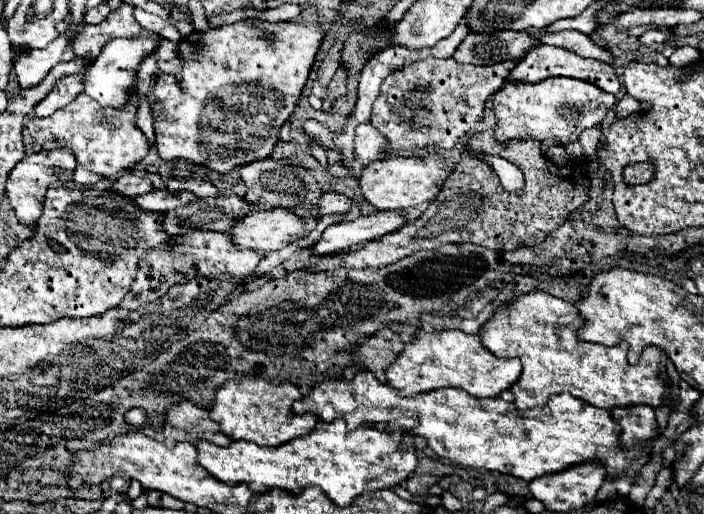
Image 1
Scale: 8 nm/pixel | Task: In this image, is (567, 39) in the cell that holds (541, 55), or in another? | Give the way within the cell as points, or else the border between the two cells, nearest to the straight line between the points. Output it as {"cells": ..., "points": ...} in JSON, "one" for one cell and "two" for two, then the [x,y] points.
{"cells":"two","points":[[540,43],[548,44],[551,46],[563,47],[567,50],[570,50],[571,52],[581,55],[582,57],[597,59],[609,63],[611,65]]}

